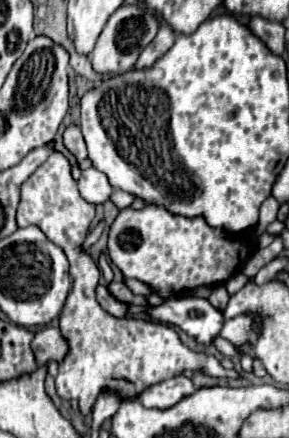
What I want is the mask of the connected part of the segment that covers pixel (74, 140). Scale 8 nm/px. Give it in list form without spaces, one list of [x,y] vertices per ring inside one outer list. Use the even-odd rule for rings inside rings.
[[[68,125],[62,139],[64,139],[64,147],[76,157],[78,163],[82,163],[86,159],[86,143],[84,143],[80,127],[78,125]]]

